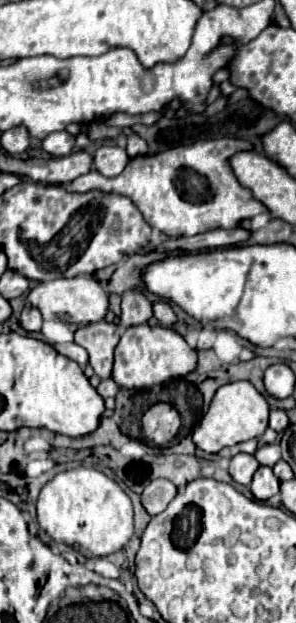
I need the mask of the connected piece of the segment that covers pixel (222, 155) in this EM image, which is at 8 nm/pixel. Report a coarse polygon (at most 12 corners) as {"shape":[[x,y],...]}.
{"shape":[[245,140],[137,156],[71,192],[127,196],[167,236],[237,228],[267,208],[237,182]]}

